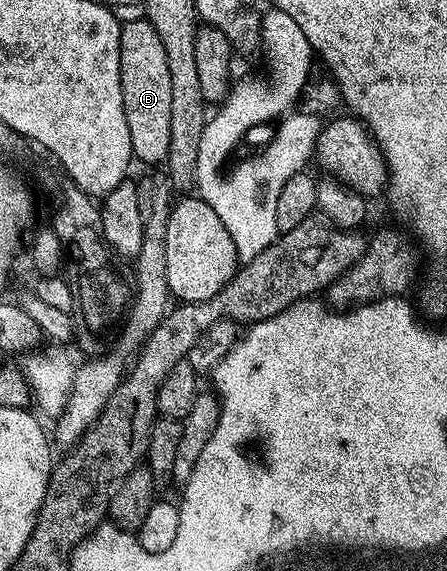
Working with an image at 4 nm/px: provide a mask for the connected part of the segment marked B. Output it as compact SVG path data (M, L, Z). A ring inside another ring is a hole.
M149 20L125 21L120 34L120 90L124 118L128 118L128 134L132 134L134 160L143 160L146 164L161 165L168 154L172 142L172 74L168 71L168 54L164 54L164 42Z

